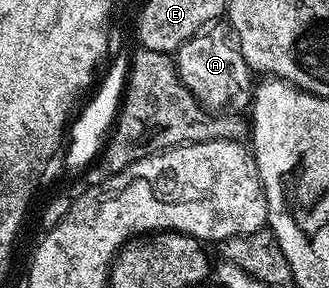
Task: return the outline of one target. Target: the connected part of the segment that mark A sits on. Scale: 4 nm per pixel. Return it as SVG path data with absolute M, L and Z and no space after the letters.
M221 19L195 33L176 50L174 60L180 81L195 95L205 110L244 111L251 106L254 74L242 55L238 35L227 20Z

